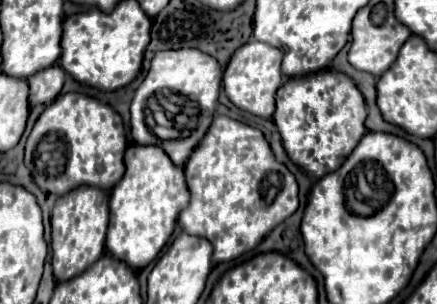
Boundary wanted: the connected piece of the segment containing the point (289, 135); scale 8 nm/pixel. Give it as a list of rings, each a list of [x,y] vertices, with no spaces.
[[[320,70],[290,78],[276,94],[274,124],[288,158],[308,174],[322,178],[342,166],[346,156],[366,134],[366,104],[356,84],[340,72]]]

